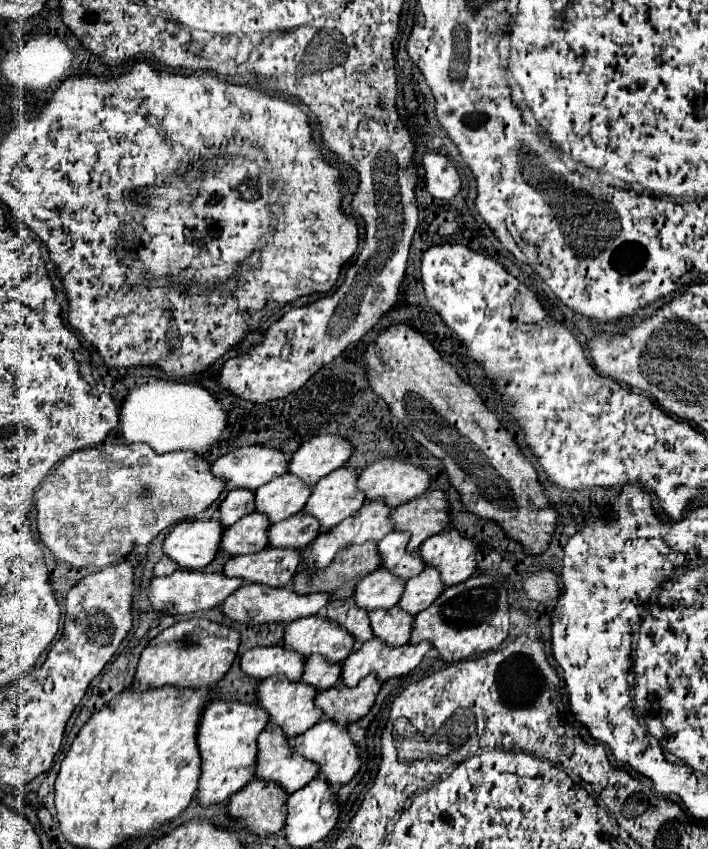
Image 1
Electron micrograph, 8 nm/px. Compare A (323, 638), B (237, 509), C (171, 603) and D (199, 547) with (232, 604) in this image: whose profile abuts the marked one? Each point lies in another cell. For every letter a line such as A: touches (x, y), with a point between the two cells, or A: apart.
A: touches (303, 617)
B: apart
C: touches (231, 593)
D: apart

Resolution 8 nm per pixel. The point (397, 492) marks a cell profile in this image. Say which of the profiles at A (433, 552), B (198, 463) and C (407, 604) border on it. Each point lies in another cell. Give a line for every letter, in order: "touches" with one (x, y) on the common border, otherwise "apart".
A: apart
B: apart
C: apart

